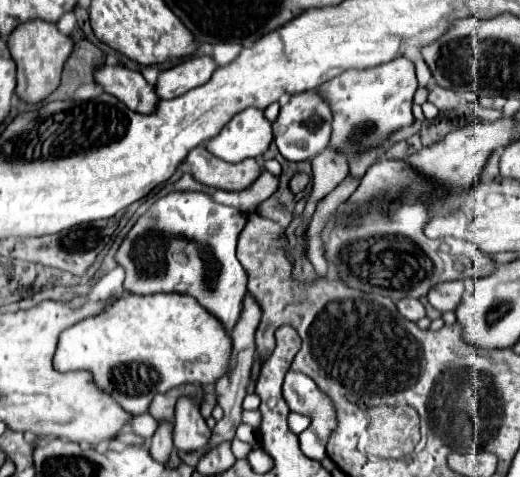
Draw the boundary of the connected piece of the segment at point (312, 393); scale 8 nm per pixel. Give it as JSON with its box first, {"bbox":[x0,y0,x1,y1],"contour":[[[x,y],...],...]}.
{"bbox":[283,370,335,460],"contour":[[[289,370],[287,372],[287,376],[285,376],[285,382],[283,382],[283,398],[285,398],[285,402],[289,404],[289,408],[291,408],[291,412],[299,412],[299,414],[307,414],[307,416],[311,416],[311,426],[305,430],[305,432],[301,432],[298,435],[299,442],[301,442],[301,450],[303,450],[303,454],[307,456],[307,458],[311,458],[311,460],[323,460],[325,458],[325,444],[327,444],[327,438],[329,438],[329,434],[333,432],[333,428],[335,428],[335,410],[333,410],[333,404],[329,402],[329,398],[317,388],[317,384],[309,378],[309,376],[305,376],[303,372],[293,372],[293,370]]]}

